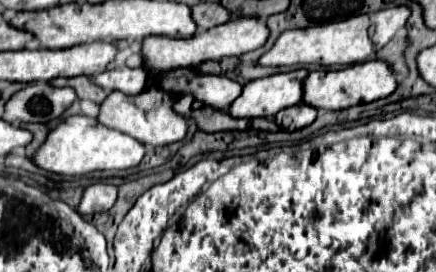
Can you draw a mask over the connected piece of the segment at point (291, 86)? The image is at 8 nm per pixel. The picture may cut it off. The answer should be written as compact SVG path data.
M295 69L249 81L229 107L229 113L233 117L275 117L281 109L303 101L303 83L307 75L307 69Z

